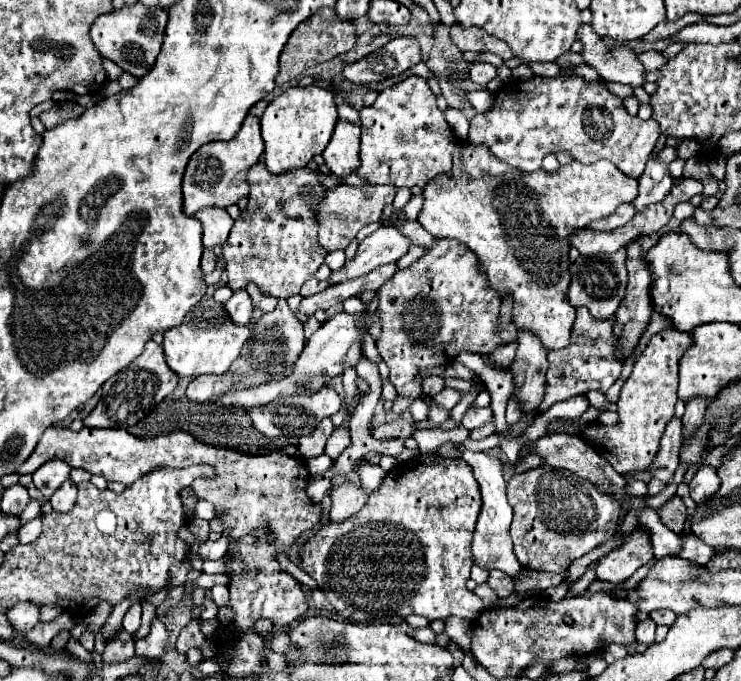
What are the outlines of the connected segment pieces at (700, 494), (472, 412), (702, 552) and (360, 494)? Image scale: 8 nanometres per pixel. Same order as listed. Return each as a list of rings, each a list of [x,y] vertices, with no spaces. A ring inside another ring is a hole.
[[[702,463],[690,481],[690,497],[696,503],[702,503],[702,501],[706,501],[706,497],[710,497],[710,495],[714,495],[714,491],[718,491],[718,485],[720,485],[720,481],[716,475],[716,469]]]
[[[468,407],[464,419],[462,419],[462,425],[466,429],[474,429],[474,427],[480,427],[484,425],[486,421],[492,419],[492,409],[480,409],[480,407]]]
[[[688,535],[688,537],[682,537],[682,551],[678,557],[694,561],[696,565],[706,565],[714,553],[716,553],[714,547],[706,545],[704,541],[700,541],[694,535]]]
[[[344,481],[342,485],[336,485],[330,489],[332,499],[332,521],[344,521],[346,517],[358,513],[364,503],[368,501],[368,493],[362,489],[362,485],[354,485],[352,481]]]

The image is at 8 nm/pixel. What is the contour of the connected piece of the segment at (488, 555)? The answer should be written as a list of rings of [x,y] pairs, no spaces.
[[[454,447],[456,453],[460,453],[460,457],[474,469],[474,477],[480,485],[480,493],[482,493],[482,511],[476,523],[476,533],[474,533],[474,541],[472,541],[472,553],[474,553],[474,563],[486,569],[500,569],[504,573],[508,573],[510,577],[518,575],[522,571],[522,567],[518,565],[514,551],[512,551],[512,541],[508,535],[508,527],[512,523],[512,507],[508,505],[506,499],[506,481],[502,477],[502,463],[498,457],[488,455],[488,453],[474,453],[470,449],[458,449]]]

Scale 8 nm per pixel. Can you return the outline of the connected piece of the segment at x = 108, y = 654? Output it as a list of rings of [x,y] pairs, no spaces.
[[[124,629],[114,633],[106,643],[104,643],[104,661],[124,661],[126,657],[134,655],[134,639],[128,635]]]

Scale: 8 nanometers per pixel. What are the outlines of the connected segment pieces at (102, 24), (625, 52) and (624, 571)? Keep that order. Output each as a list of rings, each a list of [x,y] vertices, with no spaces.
[[[142,3],[122,5],[122,9],[114,9],[110,13],[96,17],[90,27],[90,37],[102,57],[114,61],[126,73],[132,73],[134,77],[142,77],[150,71],[150,67],[156,61],[156,55],[160,53],[166,21],[168,21],[168,13],[164,9],[146,7]]]
[[[580,25],[578,41],[582,41],[584,49],[580,51],[586,65],[594,67],[604,81],[628,83],[632,87],[642,85],[644,67],[638,61],[636,51],[628,47],[610,47],[604,43],[598,33],[590,29],[590,25]]]
[[[640,525],[626,537],[626,541],[594,563],[598,579],[610,583],[622,583],[634,575],[634,571],[654,559],[650,533]]]

